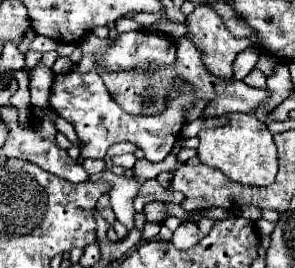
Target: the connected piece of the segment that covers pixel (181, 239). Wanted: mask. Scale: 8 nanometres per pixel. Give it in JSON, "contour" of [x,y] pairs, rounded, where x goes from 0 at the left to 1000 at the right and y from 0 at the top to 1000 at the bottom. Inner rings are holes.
{"contour":[[[617,828],[617,836],[603,843],[603,858],[590,866],[590,881],[583,881],[583,910],[590,910],[597,925],[610,925],[610,933],[651,925],[671,896],[678,896],[678,858],[671,858],[671,843],[651,836],[651,828]]]}

